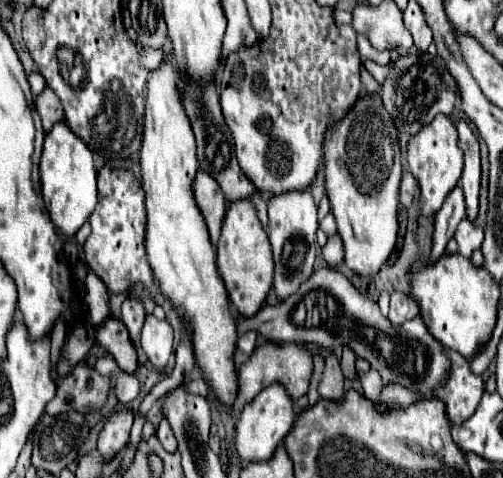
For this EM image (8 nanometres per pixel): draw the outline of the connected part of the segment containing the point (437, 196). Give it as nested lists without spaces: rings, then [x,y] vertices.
[[[436,116],[428,126],[414,134],[408,142],[408,166],[420,186],[418,208],[422,216],[432,216],[444,198],[456,188],[462,174],[462,150],[458,146],[456,126],[448,116]]]

